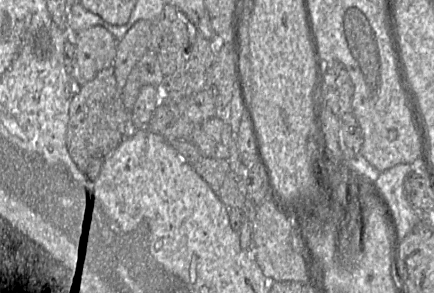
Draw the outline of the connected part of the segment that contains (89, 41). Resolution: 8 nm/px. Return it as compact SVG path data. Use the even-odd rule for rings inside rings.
M99 25L84 29L75 35L76 82L84 85L101 70L114 64L118 41Z

